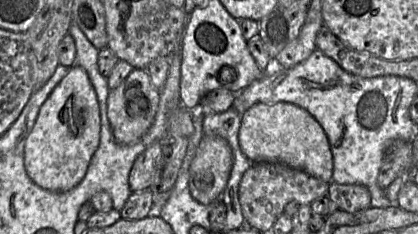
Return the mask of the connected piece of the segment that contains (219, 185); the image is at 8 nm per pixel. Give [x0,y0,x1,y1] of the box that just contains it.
[189,134,233,205]

